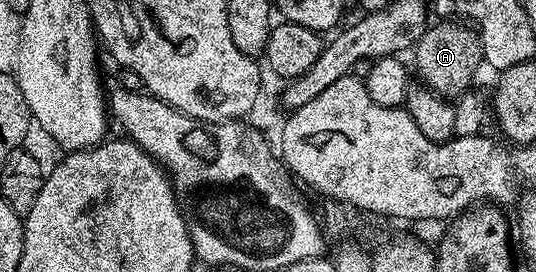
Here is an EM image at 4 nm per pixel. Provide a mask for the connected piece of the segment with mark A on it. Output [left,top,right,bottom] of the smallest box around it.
[413,19,483,99]

